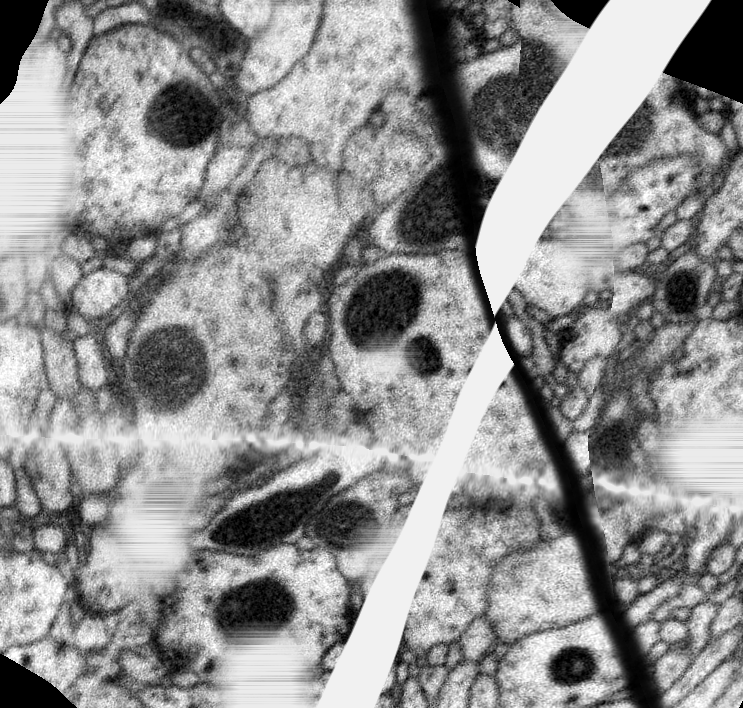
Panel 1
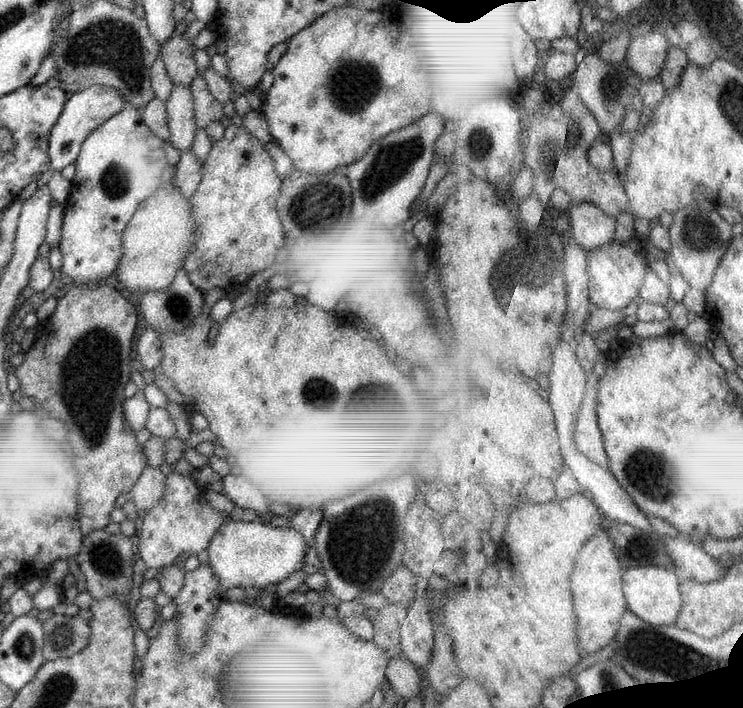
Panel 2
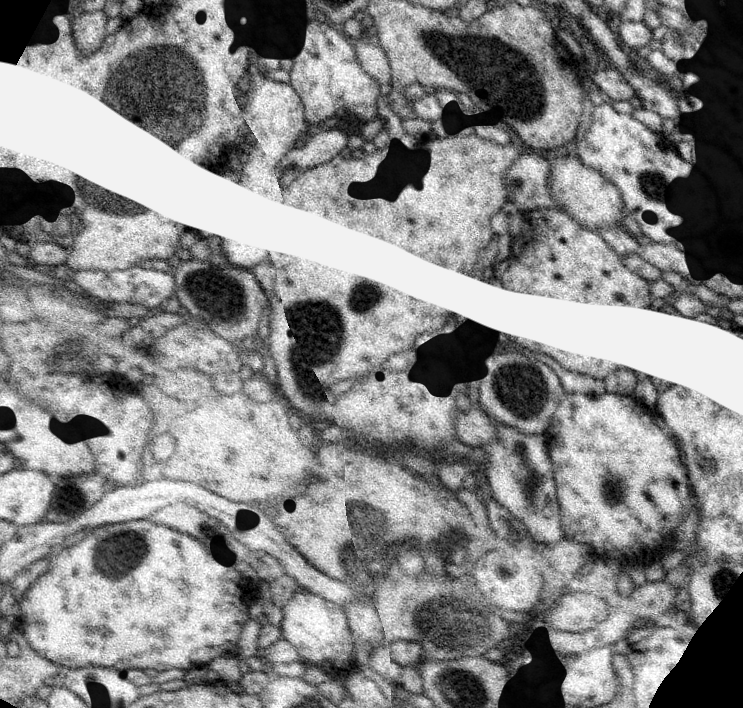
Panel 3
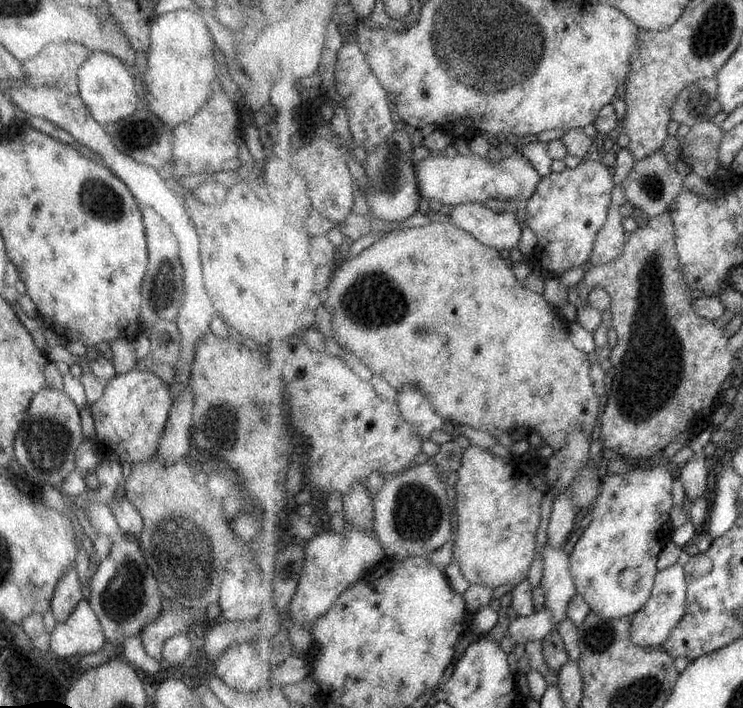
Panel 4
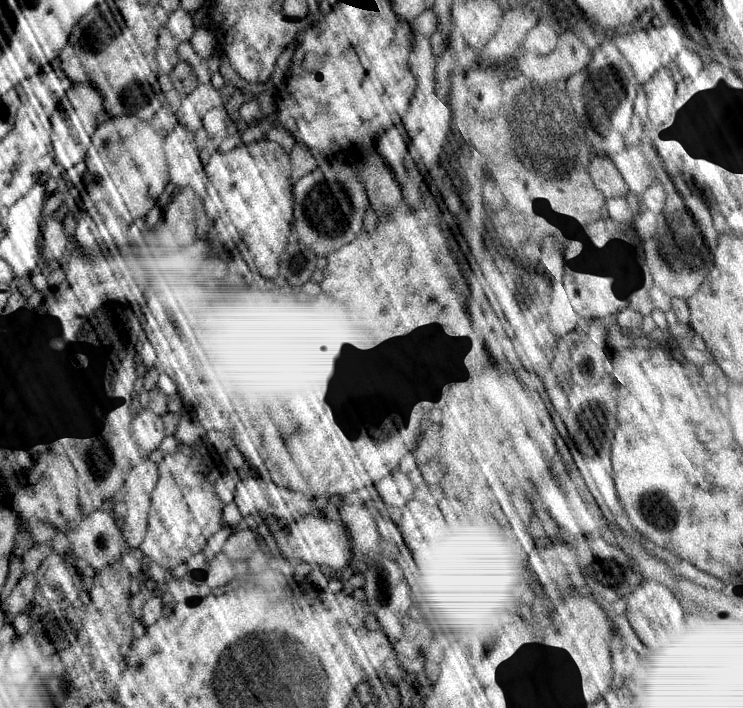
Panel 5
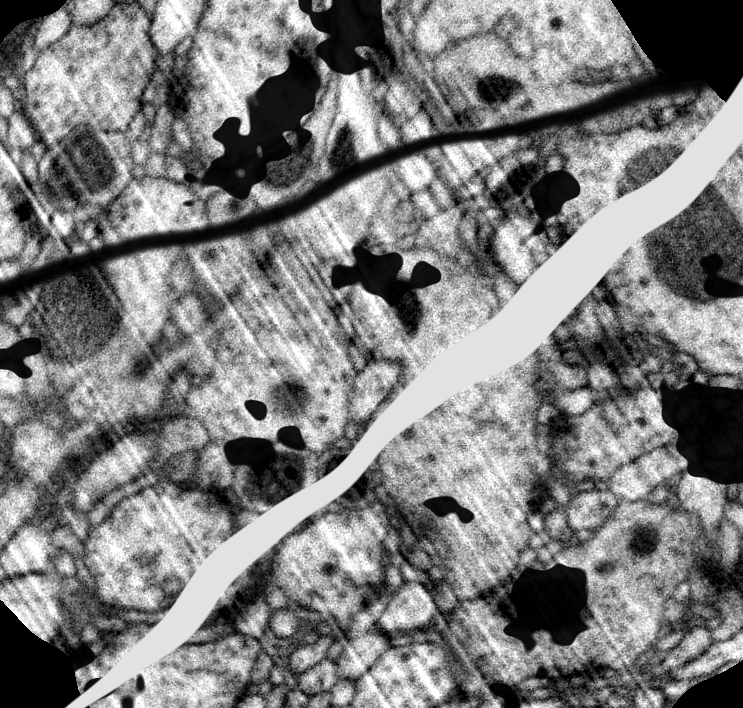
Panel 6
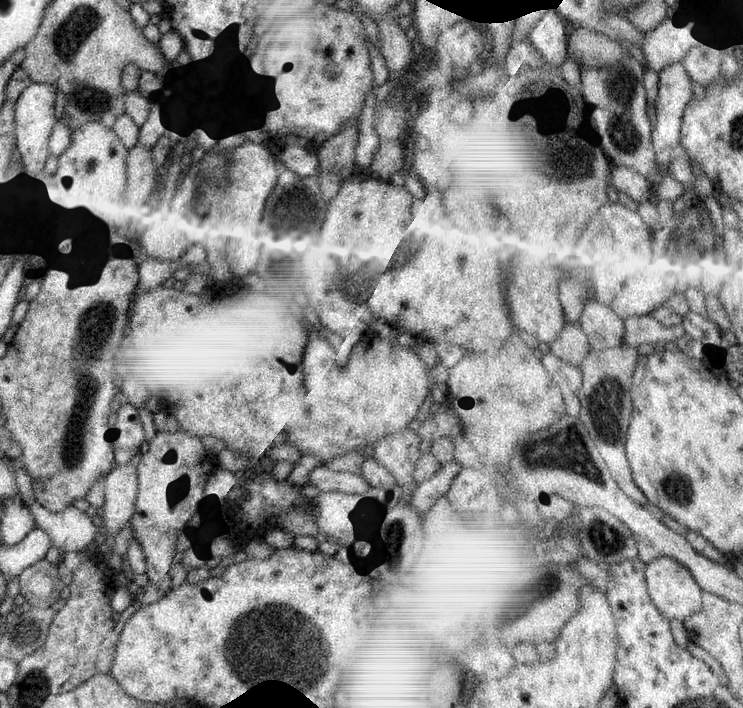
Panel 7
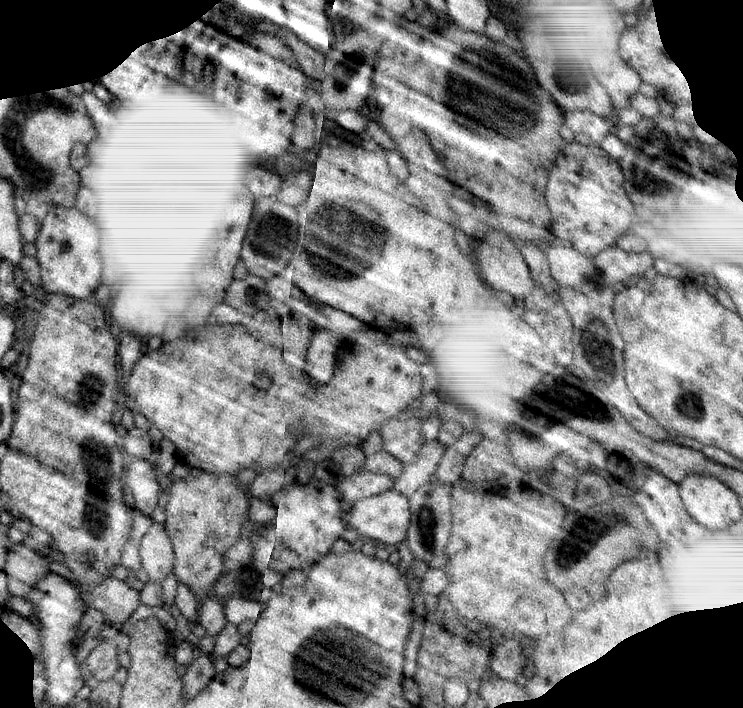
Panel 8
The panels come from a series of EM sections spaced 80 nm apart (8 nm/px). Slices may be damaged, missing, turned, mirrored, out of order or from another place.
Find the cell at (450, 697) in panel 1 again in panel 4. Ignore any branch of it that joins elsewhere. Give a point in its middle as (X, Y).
(558, 587)

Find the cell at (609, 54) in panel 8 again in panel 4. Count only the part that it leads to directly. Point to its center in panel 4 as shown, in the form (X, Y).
(66, 590)

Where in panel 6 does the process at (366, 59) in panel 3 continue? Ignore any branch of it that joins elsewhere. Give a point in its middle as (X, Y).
(635, 481)

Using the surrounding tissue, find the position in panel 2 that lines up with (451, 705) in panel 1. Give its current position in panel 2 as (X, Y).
(182, 97)

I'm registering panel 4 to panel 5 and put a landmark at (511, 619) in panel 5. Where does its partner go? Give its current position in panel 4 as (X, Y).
(250, 96)

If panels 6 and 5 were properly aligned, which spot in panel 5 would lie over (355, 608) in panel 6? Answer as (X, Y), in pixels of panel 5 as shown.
(212, 187)

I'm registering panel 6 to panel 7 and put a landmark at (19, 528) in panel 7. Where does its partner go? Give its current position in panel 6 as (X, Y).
(736, 544)

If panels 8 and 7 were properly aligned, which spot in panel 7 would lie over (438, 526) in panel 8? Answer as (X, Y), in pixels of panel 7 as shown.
(406, 539)

